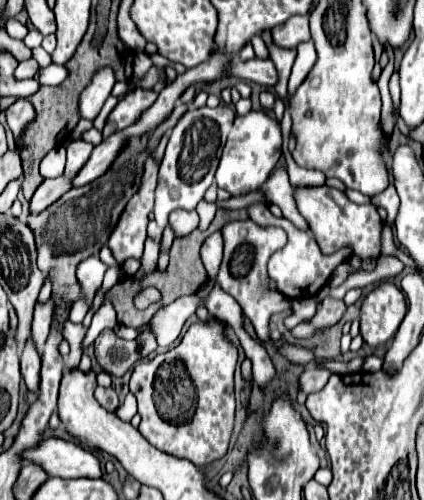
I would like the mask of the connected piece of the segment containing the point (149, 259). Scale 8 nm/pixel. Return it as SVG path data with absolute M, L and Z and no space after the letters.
M148 237L145 242L145 254L143 254L143 266L139 268L139 272L137 272L135 276L137 276L137 278L141 278L141 276L145 276L147 272L151 272L151 270L156 269L158 258L159 258L159 244L157 244L157 240Z

